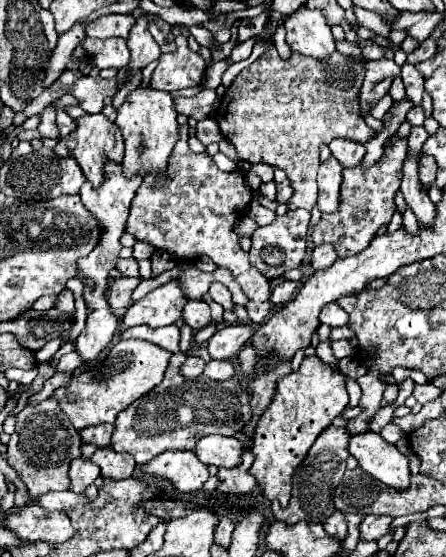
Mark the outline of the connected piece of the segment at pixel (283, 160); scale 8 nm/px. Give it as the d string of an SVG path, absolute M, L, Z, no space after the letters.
M271 44L261 58L257 58L249 68L239 72L239 76L227 88L217 110L217 122L221 126L223 136L235 146L239 160L251 164L265 162L287 172L287 178L295 188L293 198L289 200L289 210L293 208L313 210L318 198L316 179L320 166L321 145L328 145L335 138L349 138L353 142L365 144L375 136L373 128L369 128L363 116L359 114L357 98L363 76L365 66L361 62L351 62L351 58L343 58L337 52L327 62L315 62L313 58L303 58L301 54L293 54L289 60L281 60L275 46Z

